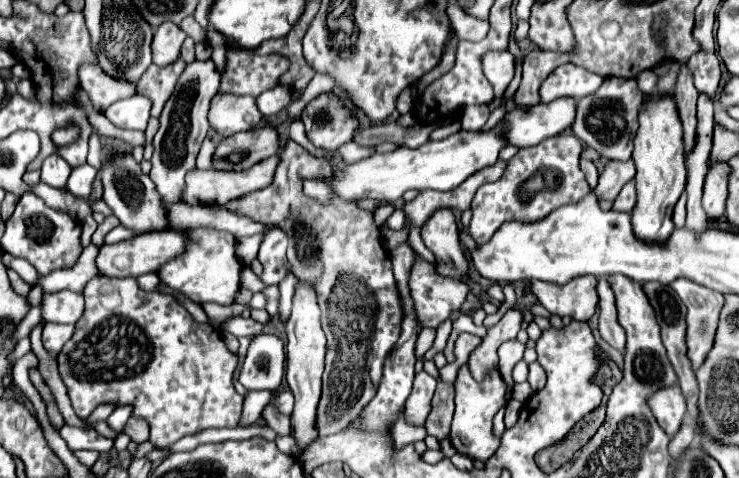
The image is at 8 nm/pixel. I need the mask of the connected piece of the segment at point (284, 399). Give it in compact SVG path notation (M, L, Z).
M285 386L281 388L281 396L277 396L277 408L281 408L281 412L285 414L293 412L293 394Z

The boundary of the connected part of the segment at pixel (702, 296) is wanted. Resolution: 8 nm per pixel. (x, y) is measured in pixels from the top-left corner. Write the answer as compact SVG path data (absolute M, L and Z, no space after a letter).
M677 278L671 288L687 306L687 348L693 370L701 366L705 352L713 346L713 332L721 312L721 294L711 288L699 286L687 278Z

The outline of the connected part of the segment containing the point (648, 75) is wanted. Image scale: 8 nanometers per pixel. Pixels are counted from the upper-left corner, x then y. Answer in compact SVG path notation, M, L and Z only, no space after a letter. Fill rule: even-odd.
M644 70L642 71L639 76L637 76L637 84L639 90L643 92L643 94L651 94L653 90L655 90L657 84L657 76L653 70Z

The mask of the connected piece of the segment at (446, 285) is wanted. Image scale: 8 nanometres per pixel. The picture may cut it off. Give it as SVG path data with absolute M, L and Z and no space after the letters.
M419 258L415 260L413 268L411 268L411 274L409 274L409 292L411 292L411 298L413 298L413 310L415 310L415 318L417 318L417 324L421 324L421 328L437 328L441 322L445 322L453 310L459 310L461 304L465 302L467 298L467 286L457 282L457 280L451 280L451 278L443 278L433 264L429 264L427 260Z

